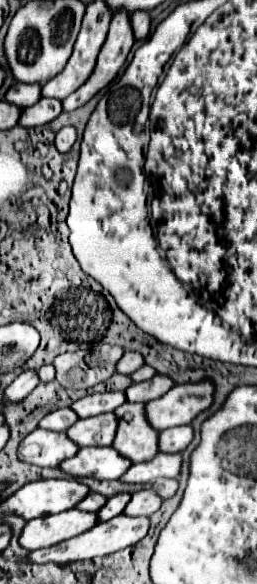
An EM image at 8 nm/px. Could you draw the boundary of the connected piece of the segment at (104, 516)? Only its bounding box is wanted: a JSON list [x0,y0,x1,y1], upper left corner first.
[97,493,131,521]

